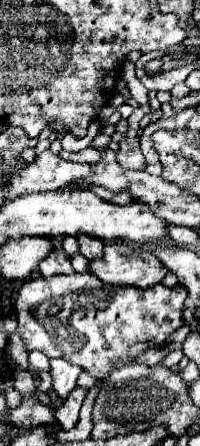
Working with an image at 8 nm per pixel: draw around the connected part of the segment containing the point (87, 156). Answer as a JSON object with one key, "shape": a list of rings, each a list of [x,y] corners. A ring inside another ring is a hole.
{"shape":[[[88,147],[78,153],[70,153],[66,150],[61,150],[59,154],[64,154],[64,159],[67,161],[94,164],[99,161],[107,149],[108,147],[101,149]]]}

